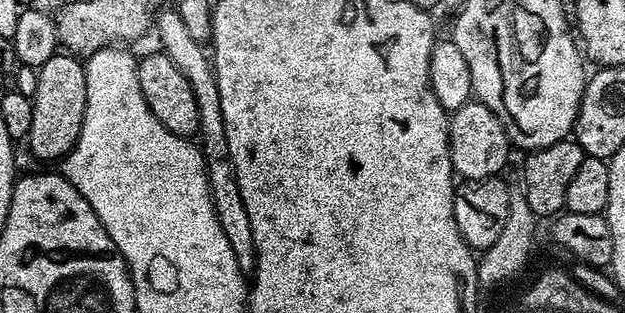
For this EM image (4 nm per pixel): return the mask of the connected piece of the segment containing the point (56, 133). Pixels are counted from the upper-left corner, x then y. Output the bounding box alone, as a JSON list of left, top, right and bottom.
[25,52,85,162]

